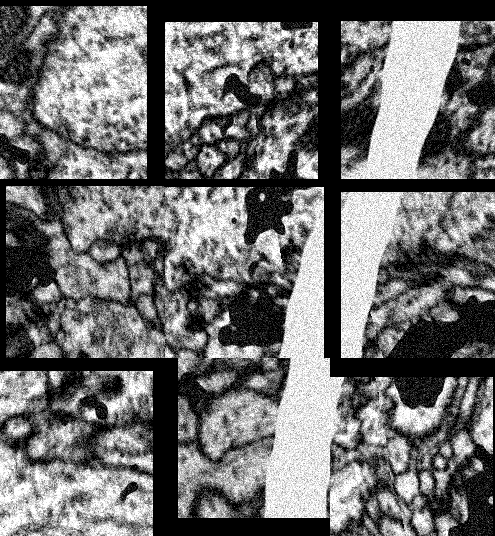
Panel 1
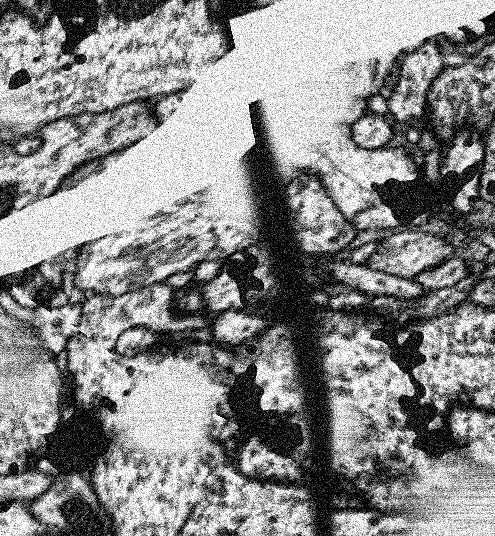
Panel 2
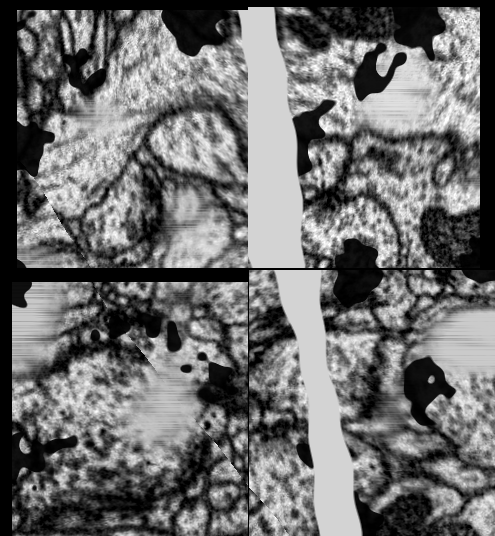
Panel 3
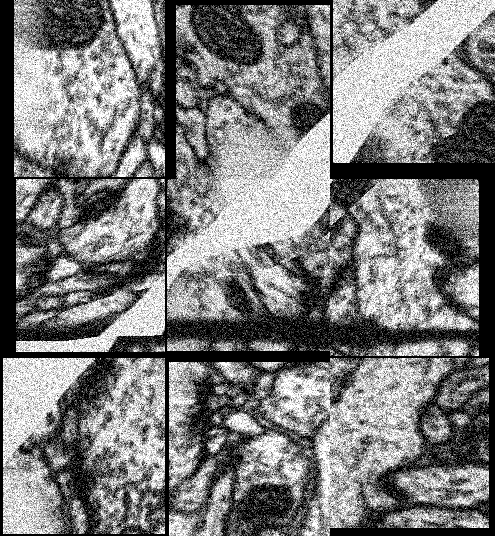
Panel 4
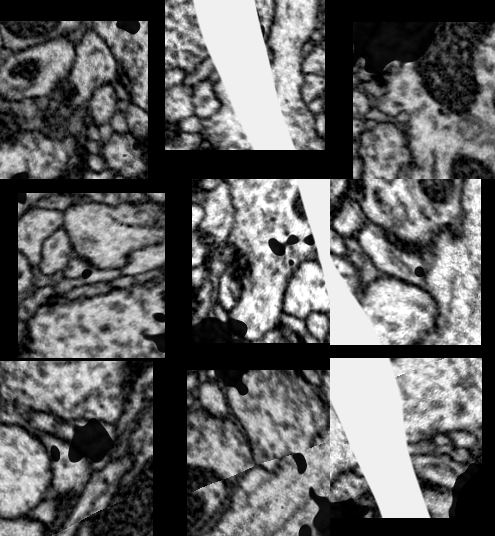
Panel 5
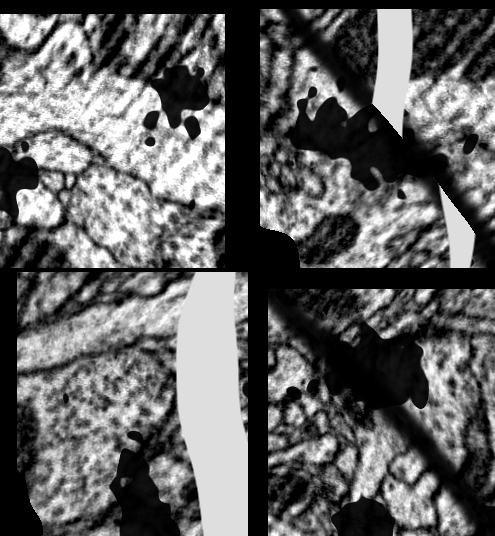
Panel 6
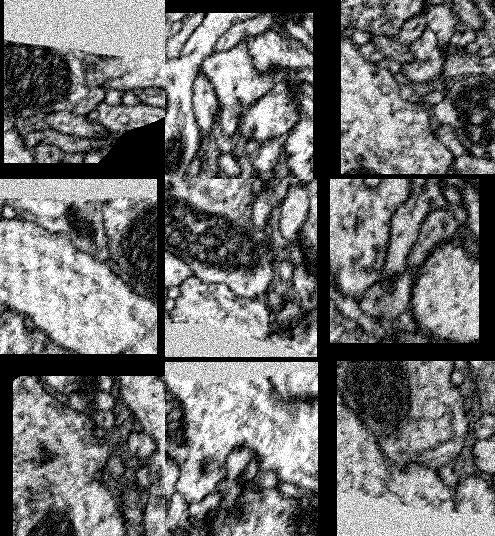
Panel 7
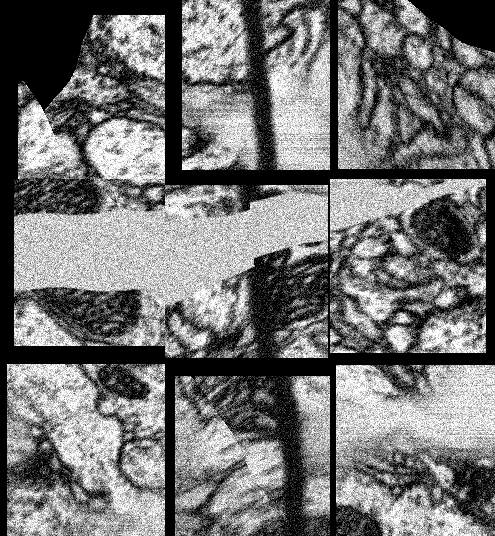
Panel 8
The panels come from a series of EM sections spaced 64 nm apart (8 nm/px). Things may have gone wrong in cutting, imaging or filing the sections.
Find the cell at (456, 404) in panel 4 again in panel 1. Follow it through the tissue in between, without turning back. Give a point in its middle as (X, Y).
(388, 504)

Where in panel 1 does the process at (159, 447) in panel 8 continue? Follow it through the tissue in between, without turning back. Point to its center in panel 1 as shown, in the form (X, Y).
(239, 418)

